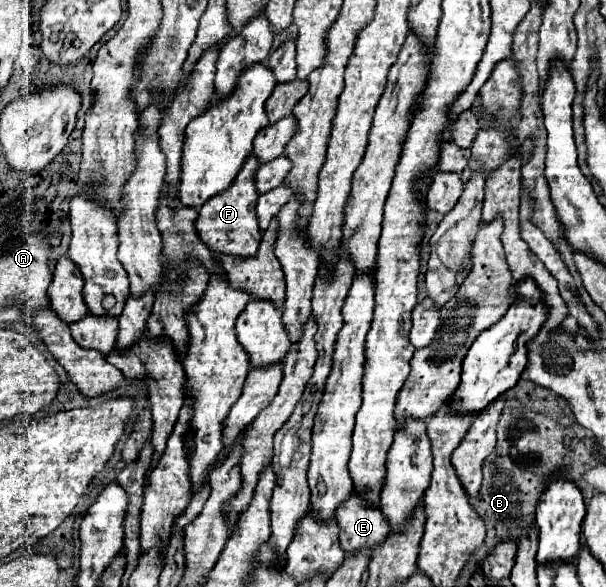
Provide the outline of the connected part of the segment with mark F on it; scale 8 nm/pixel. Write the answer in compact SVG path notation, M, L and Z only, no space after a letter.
M250 154L244 162L242 170L238 172L232 186L220 194L216 194L212 200L208 200L196 218L196 232L200 240L204 240L210 250L216 250L220 254L234 254L234 256L254 256L262 238L262 230L258 226L256 218L256 202L258 202L258 190L256 190L256 170L260 168L260 160Z

